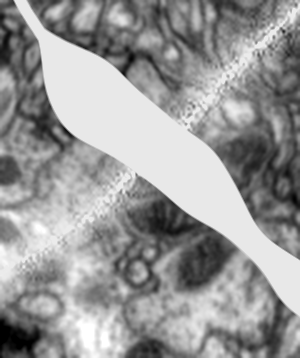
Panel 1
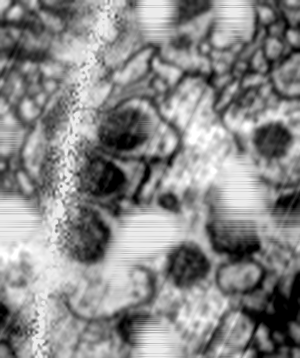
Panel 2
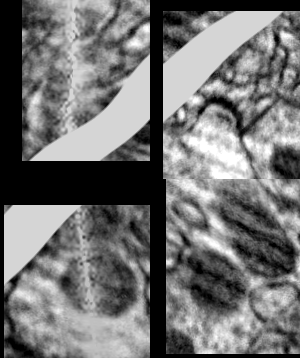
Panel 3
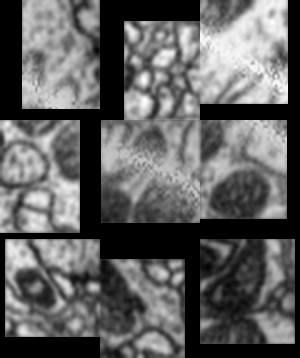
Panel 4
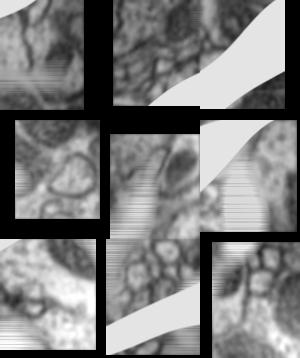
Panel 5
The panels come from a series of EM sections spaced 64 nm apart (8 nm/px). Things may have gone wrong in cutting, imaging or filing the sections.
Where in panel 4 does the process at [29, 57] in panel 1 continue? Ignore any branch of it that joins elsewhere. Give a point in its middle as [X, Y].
[165, 102]

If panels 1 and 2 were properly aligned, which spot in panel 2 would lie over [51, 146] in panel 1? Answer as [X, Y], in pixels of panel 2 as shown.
[231, 114]

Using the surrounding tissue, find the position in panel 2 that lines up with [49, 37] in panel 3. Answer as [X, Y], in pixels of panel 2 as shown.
[42, 78]

